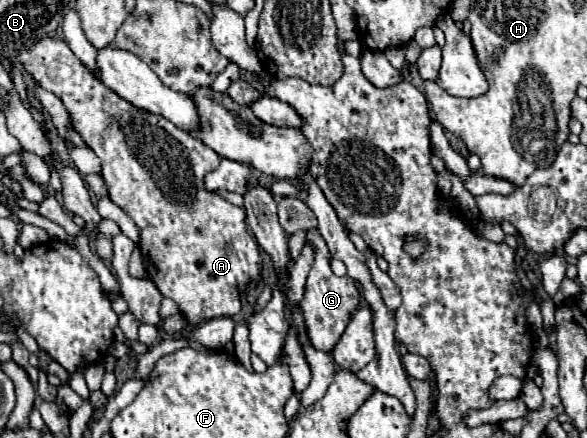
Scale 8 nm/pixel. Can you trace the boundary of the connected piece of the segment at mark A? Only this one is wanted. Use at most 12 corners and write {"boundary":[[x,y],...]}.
{"boundary":[[64,40],[16,60],[64,102],[188,326],[261,280],[220,156],[122,100]]}

